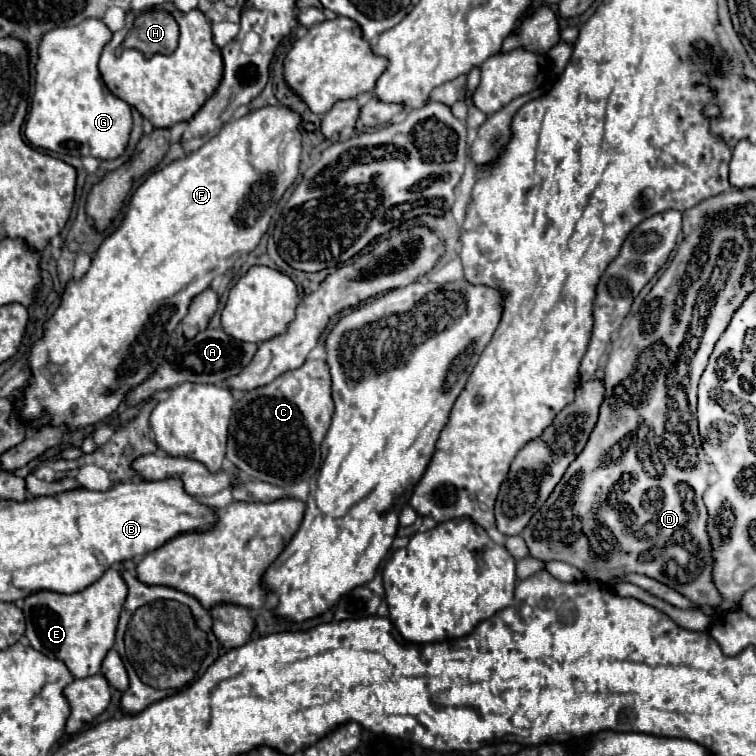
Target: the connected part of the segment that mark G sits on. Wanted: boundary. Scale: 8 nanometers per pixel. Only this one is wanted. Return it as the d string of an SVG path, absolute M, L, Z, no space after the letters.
M86 18L70 28L54 28L40 38L34 98L24 126L24 134L34 146L100 160L112 160L124 152L132 130L130 106L110 94L98 72L100 52L110 38L112 32L98 18Z

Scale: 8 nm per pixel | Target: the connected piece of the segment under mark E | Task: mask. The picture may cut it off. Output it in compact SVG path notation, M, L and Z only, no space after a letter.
M108 568L100 580L76 594L58 594L50 590L34 592L20 604L26 618L26 638L34 650L48 658L62 660L74 678L98 674L106 652L114 644L118 616L126 596L128 588L114 568Z

